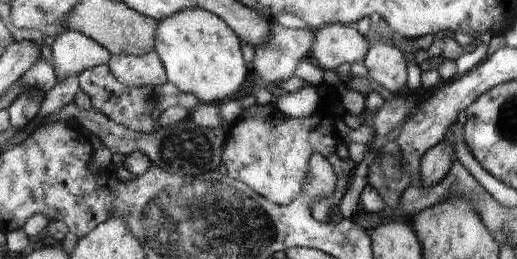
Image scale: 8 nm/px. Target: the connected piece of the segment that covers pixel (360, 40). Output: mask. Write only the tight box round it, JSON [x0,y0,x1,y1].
[310,23,370,70]

